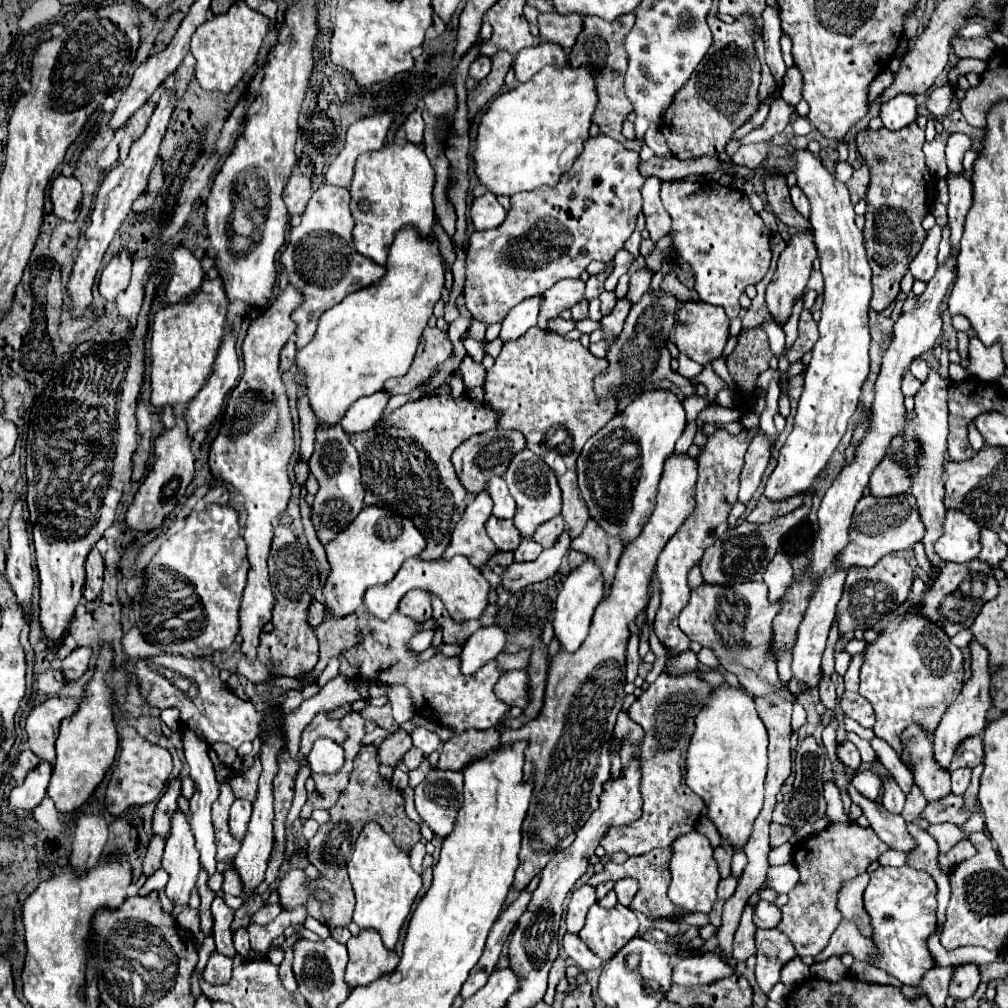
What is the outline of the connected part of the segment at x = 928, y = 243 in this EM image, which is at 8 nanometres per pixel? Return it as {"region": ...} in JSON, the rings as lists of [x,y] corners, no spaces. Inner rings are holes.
{"region":[[[938,225],[928,231],[928,237],[926,237],[920,253],[914,257],[914,261],[910,265],[910,273],[914,275],[914,279],[930,281],[930,277],[934,277],[936,267],[938,267],[936,255],[938,255],[940,237],[942,237],[942,229]]]}

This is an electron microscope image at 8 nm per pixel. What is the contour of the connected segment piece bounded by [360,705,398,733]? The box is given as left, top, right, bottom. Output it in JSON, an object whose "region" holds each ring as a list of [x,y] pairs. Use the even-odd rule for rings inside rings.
{"region":[[[366,705],[360,715],[368,721],[374,721],[378,727],[384,727],[388,729],[390,733],[394,733],[398,729],[394,717],[392,717],[392,711],[390,711],[390,705],[384,705],[384,707],[372,707],[372,705]]]}

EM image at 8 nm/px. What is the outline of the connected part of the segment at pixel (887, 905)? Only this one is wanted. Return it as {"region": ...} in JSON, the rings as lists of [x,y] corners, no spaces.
{"region":[[[878,867],[870,875],[870,883],[864,891],[864,909],[870,915],[872,923],[872,943],[878,949],[878,959],[870,959],[870,963],[892,977],[896,977],[904,985],[918,987],[924,973],[936,967],[932,953],[928,949],[928,937],[936,929],[936,883],[926,871],[918,871],[912,867]]]}

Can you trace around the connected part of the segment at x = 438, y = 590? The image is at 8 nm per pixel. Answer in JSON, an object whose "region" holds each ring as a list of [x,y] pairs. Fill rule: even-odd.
{"region":[[[456,555],[452,559],[432,559],[432,561],[424,561],[420,557],[412,557],[408,561],[402,563],[400,571],[396,573],[396,577],[386,583],[386,585],[378,585],[378,587],[370,587],[364,595],[364,603],[362,603],[362,611],[374,613],[376,617],[390,617],[390,613],[394,613],[394,609],[398,607],[400,599],[412,591],[412,589],[424,589],[436,597],[442,599],[442,603],[446,605],[448,613],[452,615],[454,621],[466,621],[466,619],[476,619],[482,615],[484,607],[488,605],[488,591],[490,585],[488,581],[482,577],[480,569],[474,567],[470,561],[466,561],[466,557]]]}

